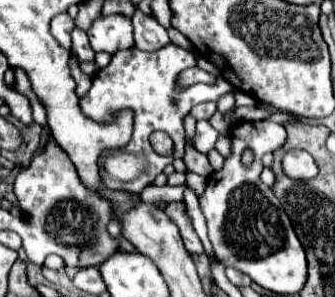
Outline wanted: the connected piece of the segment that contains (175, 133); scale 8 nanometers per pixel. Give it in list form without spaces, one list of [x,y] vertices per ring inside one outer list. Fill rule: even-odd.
[[[167,43],[159,51],[139,51],[137,47],[117,51],[117,53],[113,53],[111,63],[93,77],[93,87],[81,99],[83,113],[97,121],[107,121],[109,115],[117,109],[133,109],[135,111],[135,131],[133,131],[133,139],[123,147],[123,151],[139,153],[145,161],[145,171],[133,181],[109,181],[109,175],[103,175],[105,185],[109,189],[141,193],[147,185],[151,185],[153,179],[157,177],[157,173],[161,173],[165,169],[165,165],[169,165],[173,161],[173,157],[183,157],[183,147],[185,147],[183,119],[185,119],[185,115],[189,115],[191,107],[197,103],[203,103],[203,101],[217,101],[219,95],[231,91],[231,83],[223,77],[217,79],[215,85],[195,83],[195,85],[189,85],[189,87],[183,87],[177,91],[179,75],[191,67],[197,67],[197,55],[189,49],[177,47],[175,43]],[[153,131],[165,131],[173,139],[171,157],[155,153],[155,149],[149,143],[149,135]]]

